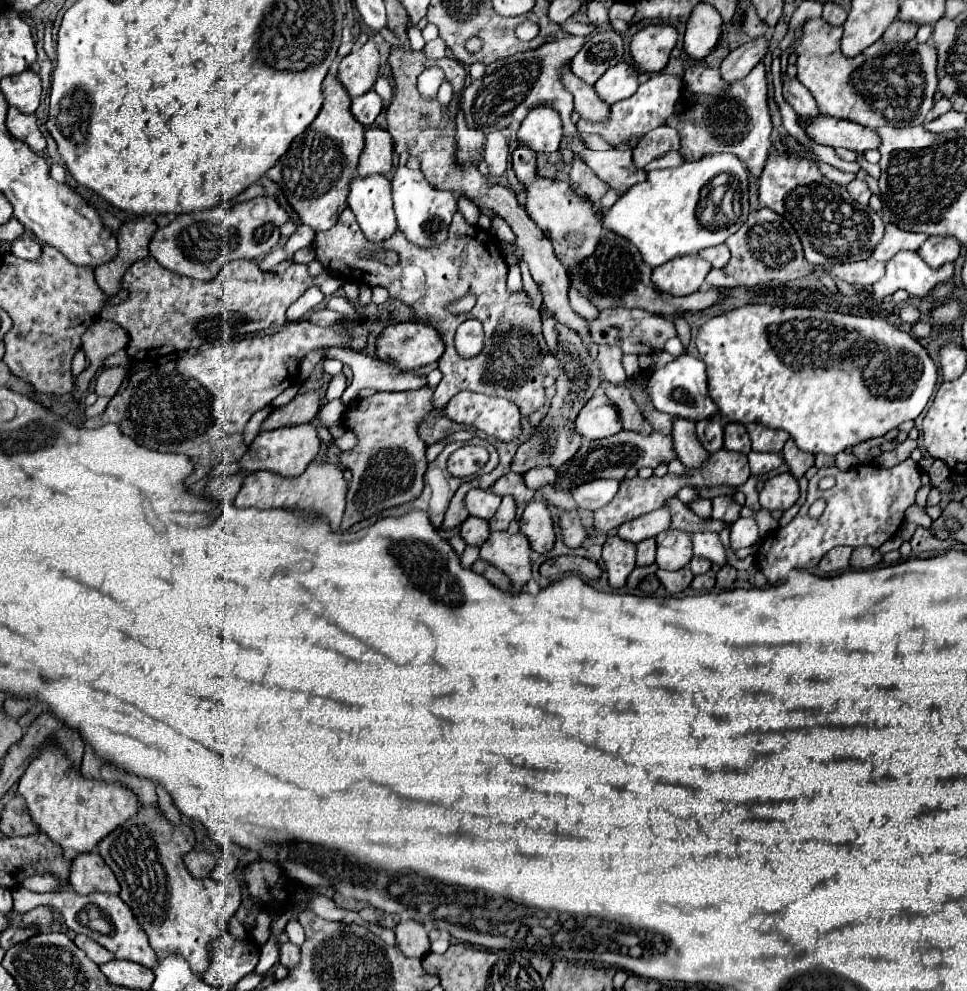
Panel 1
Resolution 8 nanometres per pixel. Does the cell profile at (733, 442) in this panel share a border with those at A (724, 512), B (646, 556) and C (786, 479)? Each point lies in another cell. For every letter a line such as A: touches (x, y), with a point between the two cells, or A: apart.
A: apart
B: apart
C: apart

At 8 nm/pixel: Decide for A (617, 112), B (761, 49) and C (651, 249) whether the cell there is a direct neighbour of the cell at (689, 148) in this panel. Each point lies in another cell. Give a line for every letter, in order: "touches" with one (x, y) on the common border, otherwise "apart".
A: touches (674, 105)
B: touches (746, 74)
C: touches (720, 152)

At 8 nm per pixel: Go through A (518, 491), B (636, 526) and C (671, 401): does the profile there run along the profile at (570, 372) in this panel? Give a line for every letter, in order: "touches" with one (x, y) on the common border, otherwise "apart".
A: touches (516, 472)
B: apart
C: apart

